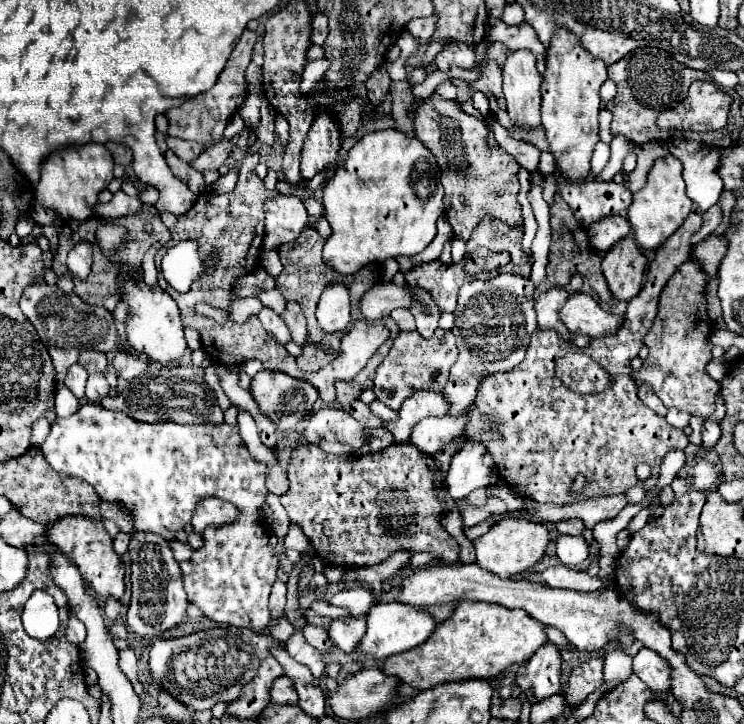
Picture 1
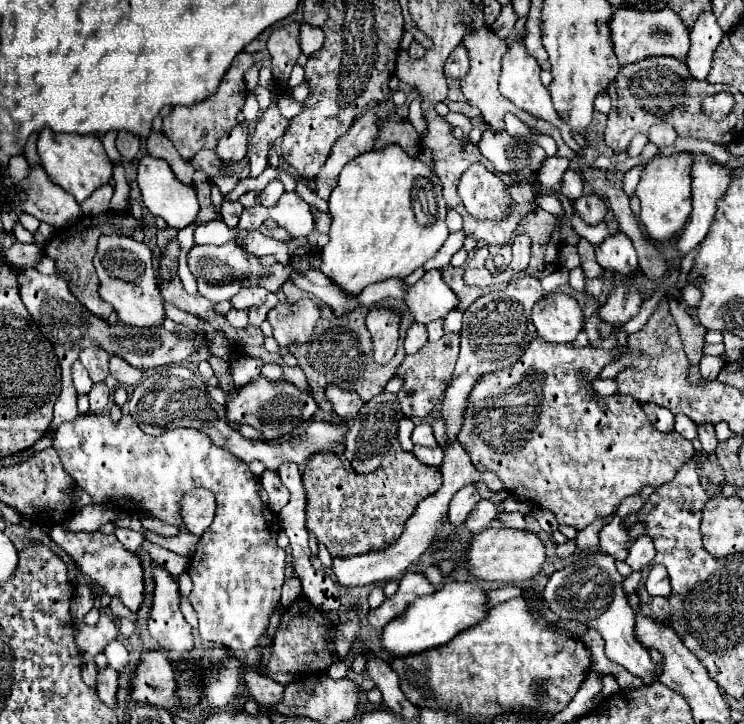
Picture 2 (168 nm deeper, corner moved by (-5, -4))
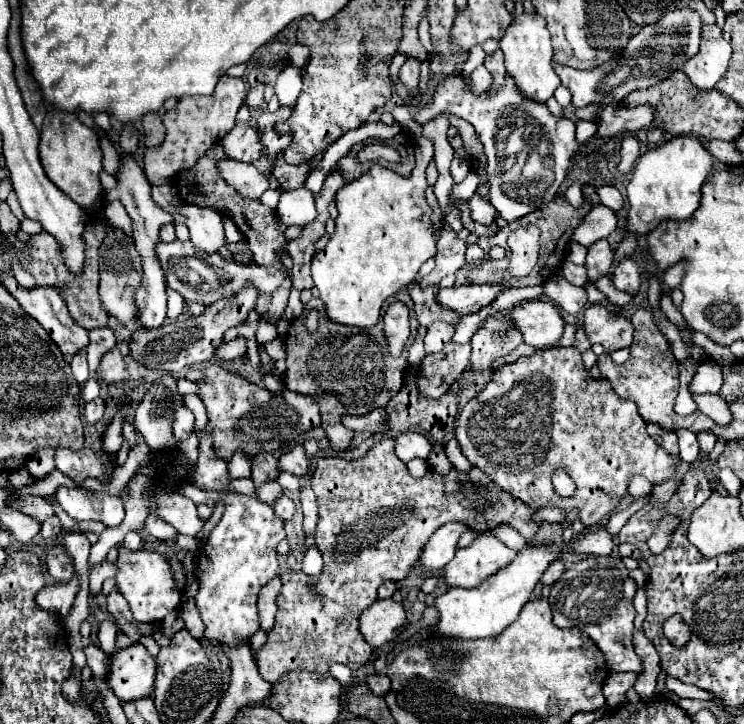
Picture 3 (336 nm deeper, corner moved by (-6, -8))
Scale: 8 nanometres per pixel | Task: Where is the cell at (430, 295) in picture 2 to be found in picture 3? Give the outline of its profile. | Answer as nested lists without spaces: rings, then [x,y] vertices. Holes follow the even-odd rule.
[[[466,284],[442,288],[438,292],[438,302],[448,306],[460,314],[474,314],[484,306],[490,306],[498,294],[510,290],[510,286],[502,284]]]

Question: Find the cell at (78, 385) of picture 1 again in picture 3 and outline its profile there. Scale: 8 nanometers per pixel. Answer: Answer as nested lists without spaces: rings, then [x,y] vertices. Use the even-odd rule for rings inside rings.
[[[78,352],[72,362],[72,372],[74,372],[74,378],[78,384],[84,384],[88,380],[88,364],[86,364],[86,352]]]

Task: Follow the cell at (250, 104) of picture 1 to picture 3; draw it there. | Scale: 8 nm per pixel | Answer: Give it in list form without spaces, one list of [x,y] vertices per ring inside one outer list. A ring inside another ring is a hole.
[[[260,84],[260,86],[250,88],[248,98],[246,98],[246,106],[250,106],[250,108],[260,108],[262,104],[264,104],[264,86]]]

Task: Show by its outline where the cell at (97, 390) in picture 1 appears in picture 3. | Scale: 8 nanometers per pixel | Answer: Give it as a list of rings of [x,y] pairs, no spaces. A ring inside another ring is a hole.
[[[96,398],[92,402],[86,402],[84,404],[84,420],[88,424],[96,424],[104,414],[104,400],[102,398]]]

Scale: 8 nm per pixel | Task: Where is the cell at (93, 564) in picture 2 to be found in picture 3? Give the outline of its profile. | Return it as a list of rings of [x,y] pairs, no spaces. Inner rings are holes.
[[[122,548],[118,550],[118,574],[116,574],[116,586],[128,600],[134,620],[138,622],[162,622],[166,614],[174,612],[182,604],[182,592],[178,592],[170,562],[164,554],[156,550],[128,550]]]

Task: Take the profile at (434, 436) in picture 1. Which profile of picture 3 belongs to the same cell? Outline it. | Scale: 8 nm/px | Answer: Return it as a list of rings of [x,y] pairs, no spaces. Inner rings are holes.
[[[404,432],[394,438],[396,444],[396,456],[402,462],[408,462],[412,458],[428,458],[432,444],[430,440],[420,432]]]

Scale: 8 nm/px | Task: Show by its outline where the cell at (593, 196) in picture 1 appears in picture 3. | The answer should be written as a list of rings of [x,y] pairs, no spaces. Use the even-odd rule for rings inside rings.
[[[598,204],[598,206],[592,206],[592,210],[586,214],[586,218],[582,220],[582,224],[576,228],[576,232],[572,234],[572,240],[582,244],[582,246],[592,246],[596,240],[600,238],[606,238],[608,234],[614,232],[616,228],[616,214]]]

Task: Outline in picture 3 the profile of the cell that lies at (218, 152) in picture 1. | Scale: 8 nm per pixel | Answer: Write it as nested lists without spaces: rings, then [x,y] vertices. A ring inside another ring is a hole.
[[[236,122],[232,132],[228,132],[220,142],[226,154],[232,160],[240,160],[240,162],[256,162],[264,152],[264,146],[260,144],[258,128],[252,126],[250,122]]]

